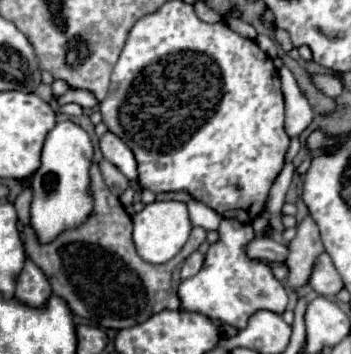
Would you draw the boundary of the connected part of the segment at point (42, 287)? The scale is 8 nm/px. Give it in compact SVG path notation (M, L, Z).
M26 258L16 284L16 298L32 308L46 308L50 296L52 290L50 282L46 282L46 274L42 274L42 270L38 270L38 266Z

